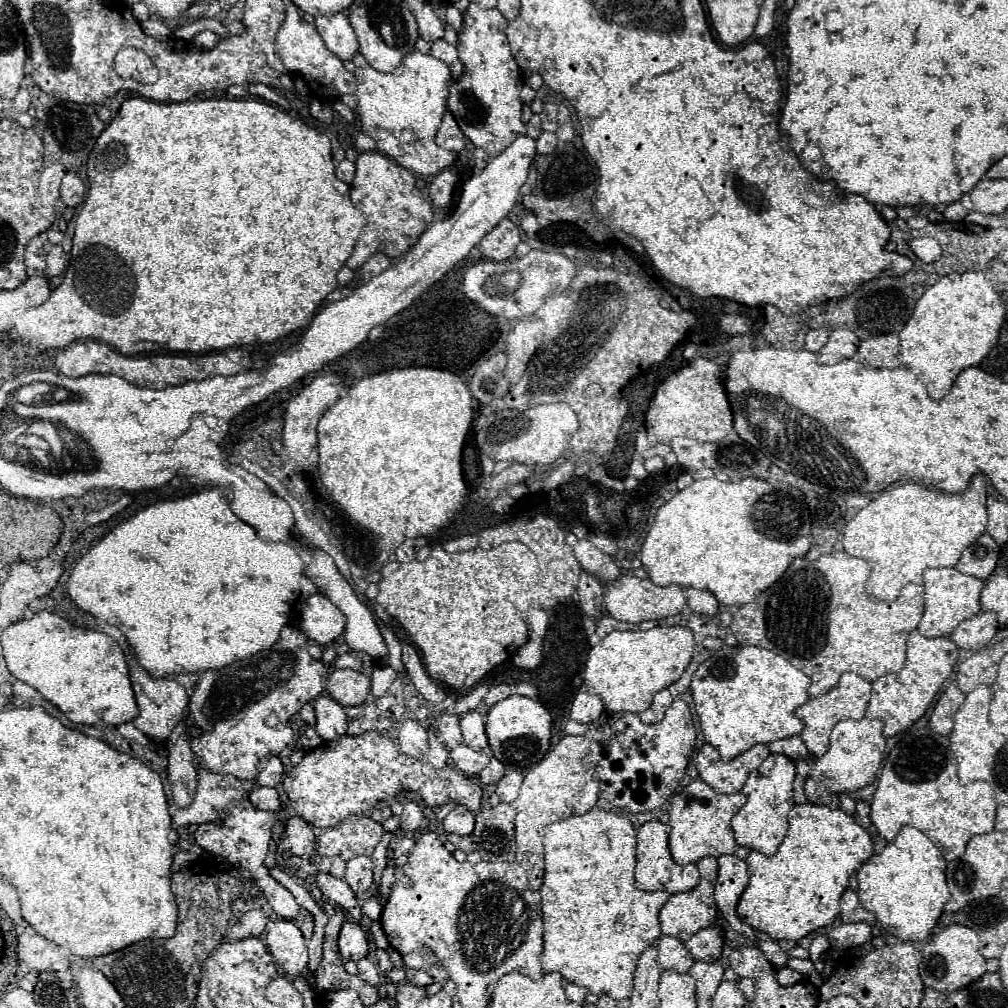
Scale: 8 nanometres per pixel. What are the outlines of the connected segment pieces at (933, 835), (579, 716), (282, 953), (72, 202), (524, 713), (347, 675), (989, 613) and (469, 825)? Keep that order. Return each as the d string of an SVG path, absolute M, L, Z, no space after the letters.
M911 726L887 740L883 770L869 808L873 826L887 840L893 840L899 828L909 824L923 832L947 860L955 860L965 854L965 846L973 836L993 830L997 800L991 784L983 780L965 786L959 782L949 736Z
M581 690L581 692L577 692L577 696L573 700L571 718L577 722L583 722L583 724L591 724L603 712L603 708L605 708L605 704L599 694Z
M273 918L267 926L265 938L271 956L277 960L283 972L295 976L303 972L308 964L308 940L291 920Z
M67 170L63 184L61 184L61 200L67 206L79 206L87 194L87 188L81 180L81 176L75 170Z
M511 694L503 700L499 700L487 714L487 738L493 750L493 756L503 762L509 768L521 770L521 768L531 768L553 746L553 730L551 730L551 714L547 708L537 700L529 696L519 696Z
M335 668L328 678L327 692L343 706L357 706L369 696L371 682L357 670Z
M983 610L977 616L961 622L953 630L951 638L957 642L957 646L965 650L979 650L993 640L997 628L999 628L997 614L993 610Z
M455 806L443 820L443 828L451 834L459 834L459 836L469 836L475 828L475 816L463 808L463 806Z

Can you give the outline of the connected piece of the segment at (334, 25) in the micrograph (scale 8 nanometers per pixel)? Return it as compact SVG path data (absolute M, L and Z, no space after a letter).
M343 12L321 14L315 18L313 26L327 44L327 48L341 60L347 60L357 52L357 36Z

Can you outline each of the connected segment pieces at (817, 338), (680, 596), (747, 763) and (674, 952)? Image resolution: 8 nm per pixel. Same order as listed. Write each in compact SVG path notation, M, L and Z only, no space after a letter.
M825 326L809 330L809 332L807 332L807 336L805 336L805 348L807 348L807 350L811 350L811 352L819 352L819 350L827 344L829 334L831 334L831 330L829 330L829 328L825 328Z
M619 576L611 588L605 594L605 608L607 612L621 622L631 622L631 624L641 624L645 620L663 620L669 616L675 616L677 612L681 612L687 604L687 596L685 596L685 588L681 586L657 586L653 580L641 580L637 576Z
M705 742L699 748L697 754L697 772L699 778L703 778L709 786L713 786L717 792L723 794L733 794L739 792L755 768L769 756L769 746L767 744L755 744L747 752L731 758L731 760L721 760L717 748L709 742Z
M661 936L657 940L657 950L661 968L675 968L679 972L687 972L695 960L691 952L685 948L685 942L675 936Z

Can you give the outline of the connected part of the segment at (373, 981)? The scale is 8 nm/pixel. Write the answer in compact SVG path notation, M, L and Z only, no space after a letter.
M363 958L363 960L357 962L357 966L359 966L359 972L357 972L359 978L363 978L365 982L369 982L371 986L377 986L379 984L381 972L379 972L379 968L373 962L369 962L367 958Z

